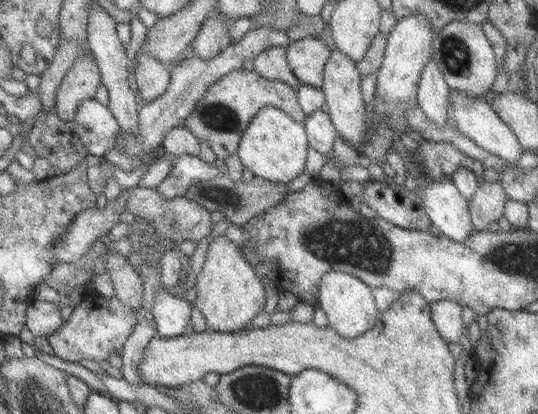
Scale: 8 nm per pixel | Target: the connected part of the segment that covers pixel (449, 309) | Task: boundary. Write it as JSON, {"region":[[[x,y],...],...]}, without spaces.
{"region":[[[442,300],[429,305],[430,321],[446,343],[458,343],[464,324],[461,320],[462,308],[456,302]]]}

